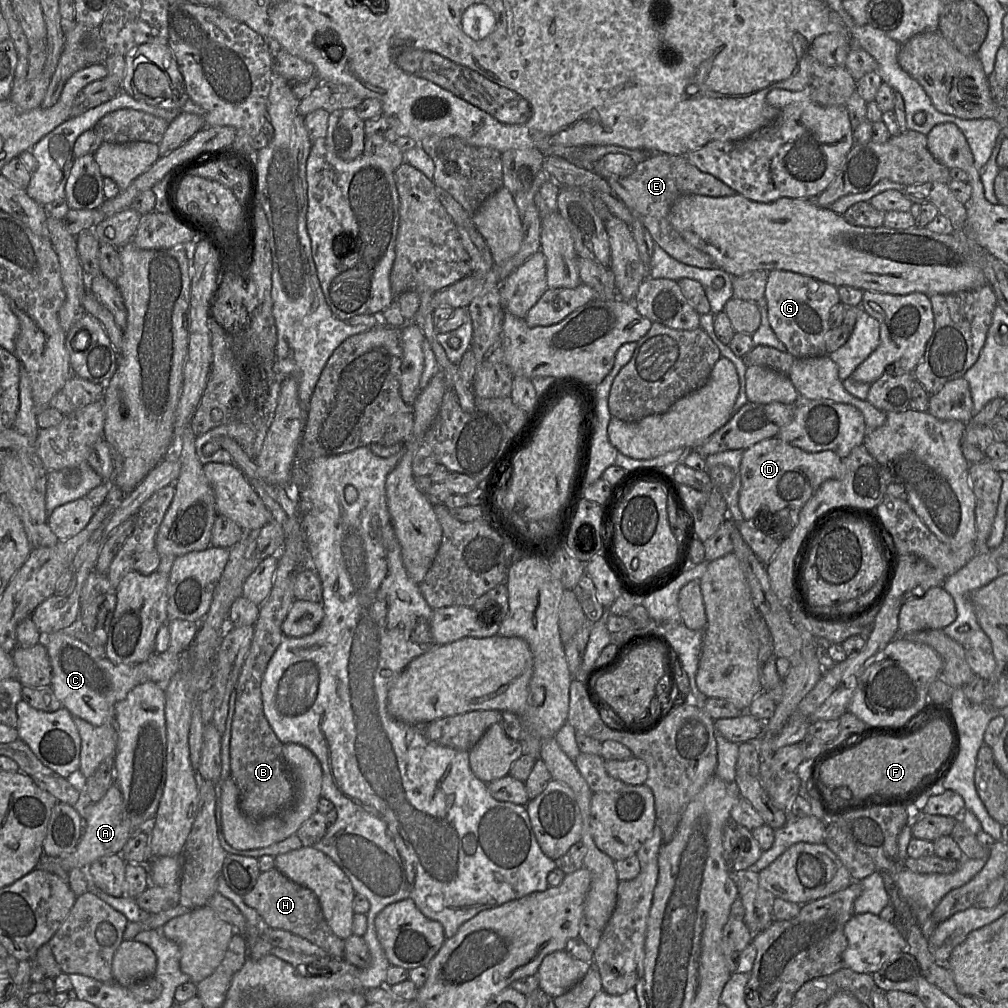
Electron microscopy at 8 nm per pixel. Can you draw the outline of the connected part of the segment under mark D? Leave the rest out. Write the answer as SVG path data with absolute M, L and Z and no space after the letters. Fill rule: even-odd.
M778 437L764 439L743 451L740 463L741 488L739 507L745 521L755 519L760 513L782 513L788 516L793 529L798 523L799 512L815 494L820 485L828 479L842 476L842 461L835 452L807 452L787 444Z

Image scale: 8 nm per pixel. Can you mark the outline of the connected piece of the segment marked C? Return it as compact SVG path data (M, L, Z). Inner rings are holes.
M64 630L49 634L46 648L52 666L50 686L55 696L73 717L86 720L95 726L113 721L117 703L136 685L146 681L166 684L182 666L182 653L176 653L170 648L154 653L139 664L113 664L106 657L99 656L97 650Z

